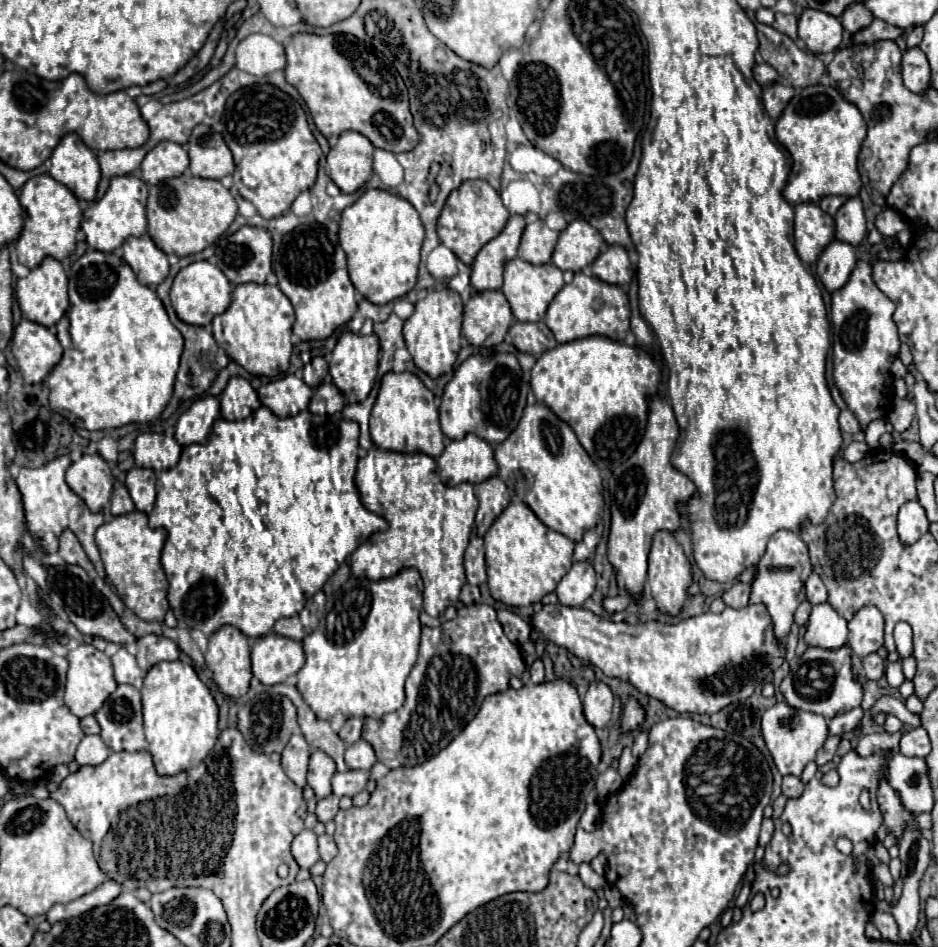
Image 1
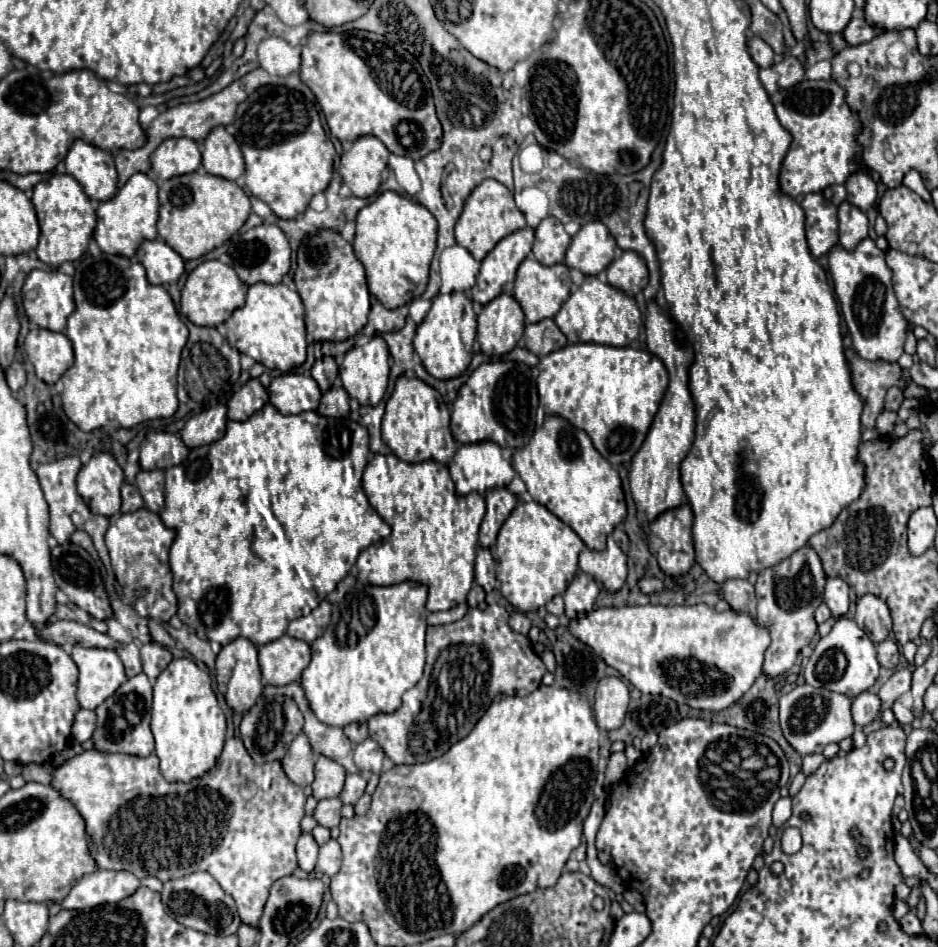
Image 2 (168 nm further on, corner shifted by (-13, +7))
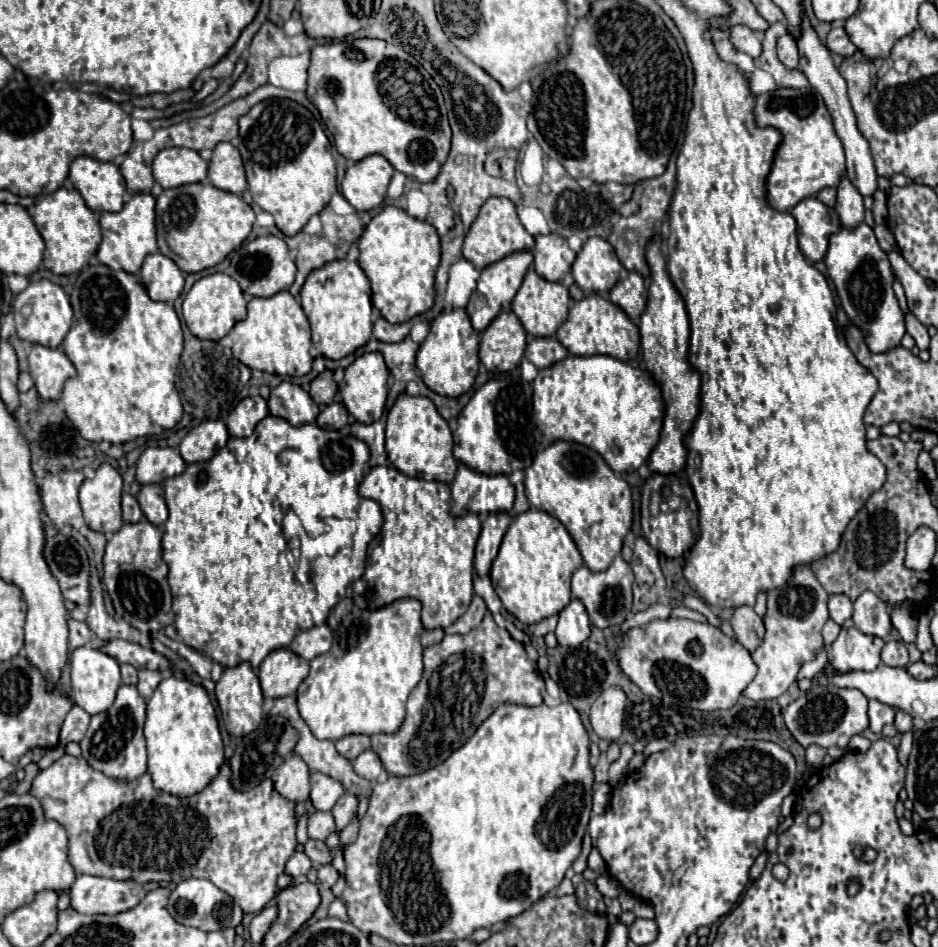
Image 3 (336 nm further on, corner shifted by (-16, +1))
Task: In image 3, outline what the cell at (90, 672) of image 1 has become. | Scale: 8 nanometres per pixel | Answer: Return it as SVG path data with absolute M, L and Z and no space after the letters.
M82 646L82 648L74 650L70 666L72 666L72 700L80 708L84 708L88 714L100 714L100 712L108 710L116 698L120 684L122 684L117 660L110 658L102 650Z

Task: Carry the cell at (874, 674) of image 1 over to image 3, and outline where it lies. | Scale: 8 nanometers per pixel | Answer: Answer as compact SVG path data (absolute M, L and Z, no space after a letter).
M896 640L896 642L886 642L884 648L882 648L882 662L886 666L892 666L892 668L904 668L908 666L908 650L906 650L906 644Z

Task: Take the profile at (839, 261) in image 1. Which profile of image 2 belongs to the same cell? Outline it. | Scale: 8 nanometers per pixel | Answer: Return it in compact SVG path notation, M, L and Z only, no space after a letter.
M841 202L839 214L839 244L843 248L855 248L867 236L867 216L857 206Z

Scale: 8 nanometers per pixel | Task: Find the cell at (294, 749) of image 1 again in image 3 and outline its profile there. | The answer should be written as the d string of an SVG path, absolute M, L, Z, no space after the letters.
M292 754L274 770L274 788L288 800L306 802L310 796L310 770L308 764L298 756Z

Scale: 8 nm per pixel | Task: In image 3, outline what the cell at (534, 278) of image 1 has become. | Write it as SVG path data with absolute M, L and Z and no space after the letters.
M530 268L524 276L524 282L518 294L512 300L512 312L520 318L524 330L532 336L554 336L558 326L566 320L570 308L570 294L562 282L548 282L540 278L534 268Z

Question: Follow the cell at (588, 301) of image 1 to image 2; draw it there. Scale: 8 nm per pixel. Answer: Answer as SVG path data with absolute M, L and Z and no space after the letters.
M587 276L585 282L571 292L567 302L561 306L555 316L555 324L567 336L569 342L595 342L595 344L613 344L617 348L631 346L639 336L643 326L643 314L637 308L635 300L625 292L599 282L597 276Z

